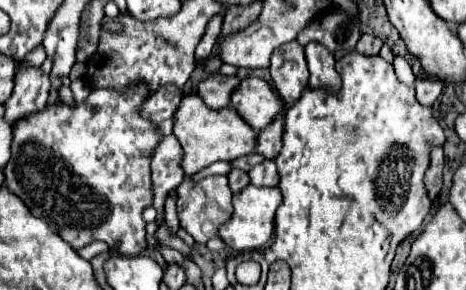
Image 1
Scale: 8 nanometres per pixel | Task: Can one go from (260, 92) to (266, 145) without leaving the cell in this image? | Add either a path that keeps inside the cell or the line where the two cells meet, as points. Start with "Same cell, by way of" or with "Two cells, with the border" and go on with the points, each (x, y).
Two cells, with the border (256, 131), (261, 130), (261, 128), (264, 128), (265, 126), (268, 126), (278, 115), (283, 115)

